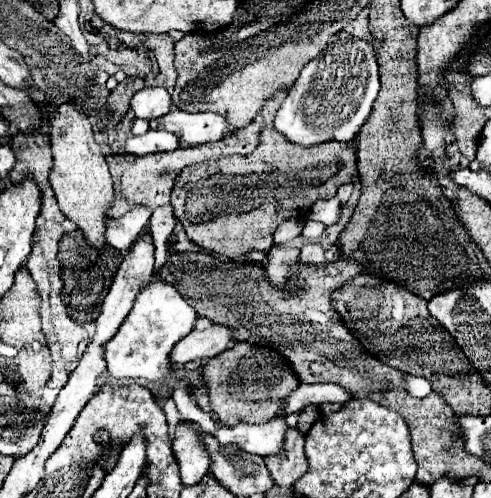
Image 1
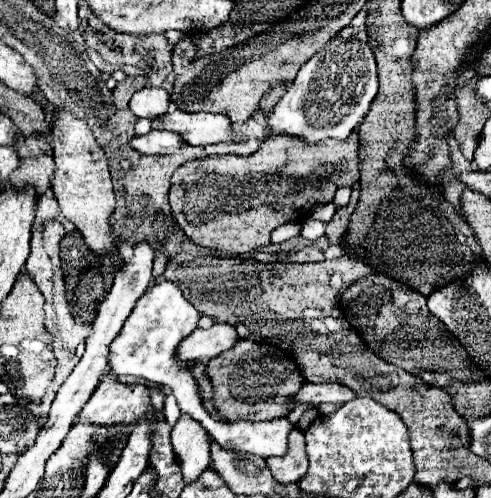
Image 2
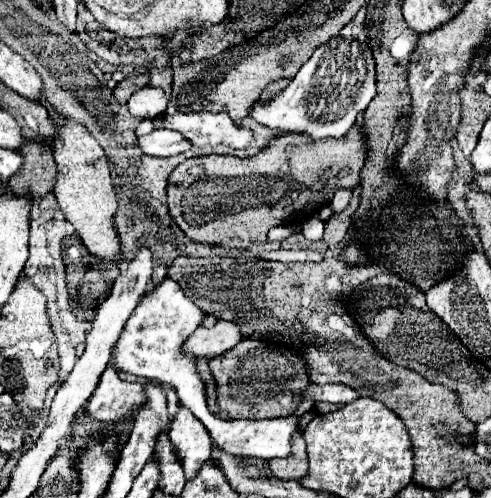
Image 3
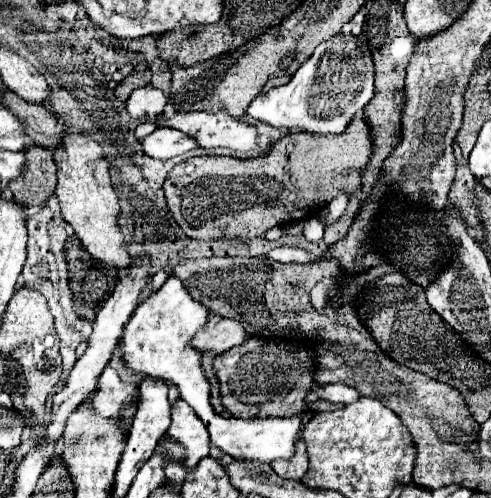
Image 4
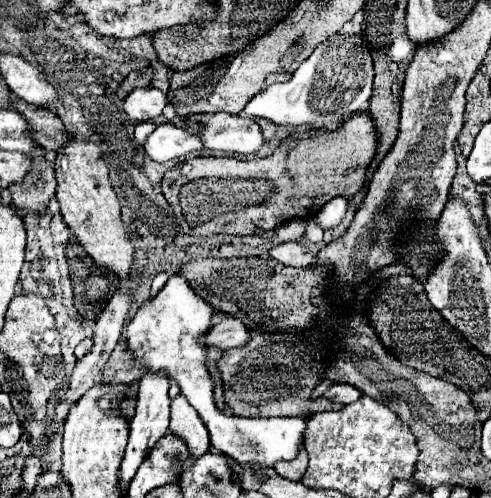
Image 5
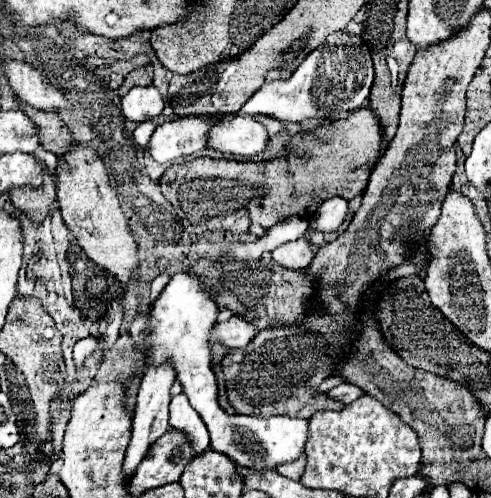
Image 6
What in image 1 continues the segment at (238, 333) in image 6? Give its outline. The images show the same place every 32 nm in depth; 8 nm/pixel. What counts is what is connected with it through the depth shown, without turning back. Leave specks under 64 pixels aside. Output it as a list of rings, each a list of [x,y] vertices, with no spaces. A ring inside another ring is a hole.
[[[212,324],[206,330],[194,330],[186,338],[182,338],[174,346],[170,360],[176,368],[180,368],[186,362],[192,362],[196,358],[202,362],[208,362],[216,354],[228,350],[234,342],[236,340],[232,336],[232,328],[226,328],[222,324]]]

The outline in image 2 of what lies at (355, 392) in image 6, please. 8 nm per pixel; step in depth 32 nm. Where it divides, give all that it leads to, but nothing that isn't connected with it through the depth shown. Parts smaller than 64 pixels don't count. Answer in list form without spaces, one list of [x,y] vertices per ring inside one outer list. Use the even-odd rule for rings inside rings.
[[[304,384],[296,396],[292,396],[292,402],[298,406],[302,402],[310,404],[322,404],[322,402],[332,402],[332,404],[346,404],[354,400],[356,394],[350,388],[344,388],[342,384]]]

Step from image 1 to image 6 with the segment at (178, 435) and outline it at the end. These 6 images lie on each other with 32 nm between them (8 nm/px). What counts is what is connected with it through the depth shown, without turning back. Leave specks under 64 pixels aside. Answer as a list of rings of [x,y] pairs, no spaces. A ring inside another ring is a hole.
[[[184,394],[174,396],[170,402],[170,426],[190,436],[196,454],[204,452],[210,446],[208,430]]]

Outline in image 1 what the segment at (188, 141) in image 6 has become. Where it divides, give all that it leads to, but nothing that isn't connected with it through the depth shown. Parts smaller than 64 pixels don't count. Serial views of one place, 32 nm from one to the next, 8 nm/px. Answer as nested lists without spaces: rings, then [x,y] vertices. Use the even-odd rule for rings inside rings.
[[[150,130],[144,136],[132,136],[126,142],[126,152],[136,156],[174,152],[174,150],[176,150],[176,136],[172,136],[172,132],[162,132],[162,130]]]

